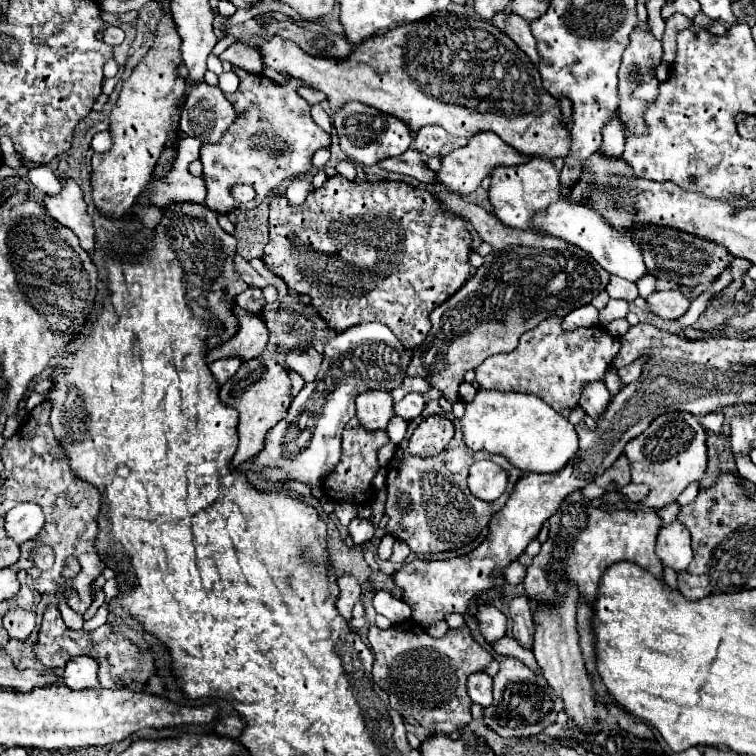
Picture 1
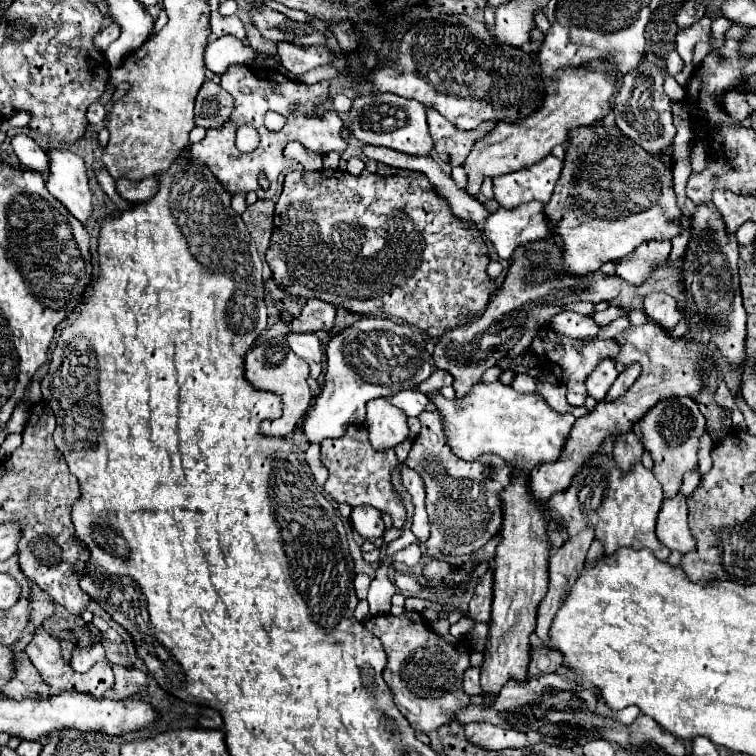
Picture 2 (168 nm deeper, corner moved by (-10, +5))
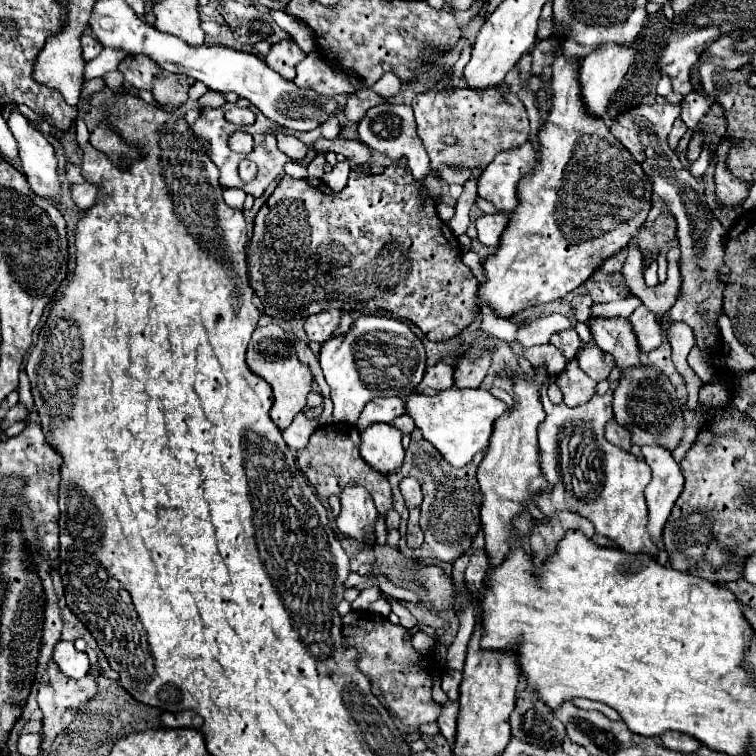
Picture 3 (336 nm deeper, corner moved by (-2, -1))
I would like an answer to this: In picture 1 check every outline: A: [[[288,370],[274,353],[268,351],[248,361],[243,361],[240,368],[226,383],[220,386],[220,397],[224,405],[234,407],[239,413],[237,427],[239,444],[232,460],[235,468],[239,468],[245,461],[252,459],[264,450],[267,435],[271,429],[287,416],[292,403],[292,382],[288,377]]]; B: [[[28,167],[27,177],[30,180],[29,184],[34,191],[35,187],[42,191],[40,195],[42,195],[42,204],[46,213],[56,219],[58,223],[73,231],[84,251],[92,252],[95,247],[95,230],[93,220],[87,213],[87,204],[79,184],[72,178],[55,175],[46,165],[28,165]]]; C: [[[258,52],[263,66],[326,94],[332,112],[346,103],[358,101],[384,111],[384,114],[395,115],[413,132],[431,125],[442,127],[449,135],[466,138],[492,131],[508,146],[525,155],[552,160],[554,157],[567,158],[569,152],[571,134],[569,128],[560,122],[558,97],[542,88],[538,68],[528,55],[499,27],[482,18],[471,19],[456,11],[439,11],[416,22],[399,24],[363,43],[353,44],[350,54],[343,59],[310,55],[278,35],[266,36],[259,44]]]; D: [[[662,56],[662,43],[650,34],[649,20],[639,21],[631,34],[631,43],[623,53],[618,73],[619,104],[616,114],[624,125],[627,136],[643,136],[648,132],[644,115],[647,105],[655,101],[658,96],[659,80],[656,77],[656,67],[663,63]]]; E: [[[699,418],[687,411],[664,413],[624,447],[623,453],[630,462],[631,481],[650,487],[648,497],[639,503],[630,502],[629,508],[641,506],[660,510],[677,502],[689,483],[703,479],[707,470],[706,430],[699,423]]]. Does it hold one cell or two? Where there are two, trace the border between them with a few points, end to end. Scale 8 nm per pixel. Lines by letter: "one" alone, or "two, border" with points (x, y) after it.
A: one
B: two, border (61, 177), (60, 188), (55, 194), (42, 195)
C: one
D: one
E: one

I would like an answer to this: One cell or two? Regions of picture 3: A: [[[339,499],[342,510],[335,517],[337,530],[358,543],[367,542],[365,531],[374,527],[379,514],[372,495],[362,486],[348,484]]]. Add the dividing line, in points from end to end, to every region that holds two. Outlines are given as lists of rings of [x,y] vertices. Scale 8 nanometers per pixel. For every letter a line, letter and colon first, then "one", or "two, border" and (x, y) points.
A: one

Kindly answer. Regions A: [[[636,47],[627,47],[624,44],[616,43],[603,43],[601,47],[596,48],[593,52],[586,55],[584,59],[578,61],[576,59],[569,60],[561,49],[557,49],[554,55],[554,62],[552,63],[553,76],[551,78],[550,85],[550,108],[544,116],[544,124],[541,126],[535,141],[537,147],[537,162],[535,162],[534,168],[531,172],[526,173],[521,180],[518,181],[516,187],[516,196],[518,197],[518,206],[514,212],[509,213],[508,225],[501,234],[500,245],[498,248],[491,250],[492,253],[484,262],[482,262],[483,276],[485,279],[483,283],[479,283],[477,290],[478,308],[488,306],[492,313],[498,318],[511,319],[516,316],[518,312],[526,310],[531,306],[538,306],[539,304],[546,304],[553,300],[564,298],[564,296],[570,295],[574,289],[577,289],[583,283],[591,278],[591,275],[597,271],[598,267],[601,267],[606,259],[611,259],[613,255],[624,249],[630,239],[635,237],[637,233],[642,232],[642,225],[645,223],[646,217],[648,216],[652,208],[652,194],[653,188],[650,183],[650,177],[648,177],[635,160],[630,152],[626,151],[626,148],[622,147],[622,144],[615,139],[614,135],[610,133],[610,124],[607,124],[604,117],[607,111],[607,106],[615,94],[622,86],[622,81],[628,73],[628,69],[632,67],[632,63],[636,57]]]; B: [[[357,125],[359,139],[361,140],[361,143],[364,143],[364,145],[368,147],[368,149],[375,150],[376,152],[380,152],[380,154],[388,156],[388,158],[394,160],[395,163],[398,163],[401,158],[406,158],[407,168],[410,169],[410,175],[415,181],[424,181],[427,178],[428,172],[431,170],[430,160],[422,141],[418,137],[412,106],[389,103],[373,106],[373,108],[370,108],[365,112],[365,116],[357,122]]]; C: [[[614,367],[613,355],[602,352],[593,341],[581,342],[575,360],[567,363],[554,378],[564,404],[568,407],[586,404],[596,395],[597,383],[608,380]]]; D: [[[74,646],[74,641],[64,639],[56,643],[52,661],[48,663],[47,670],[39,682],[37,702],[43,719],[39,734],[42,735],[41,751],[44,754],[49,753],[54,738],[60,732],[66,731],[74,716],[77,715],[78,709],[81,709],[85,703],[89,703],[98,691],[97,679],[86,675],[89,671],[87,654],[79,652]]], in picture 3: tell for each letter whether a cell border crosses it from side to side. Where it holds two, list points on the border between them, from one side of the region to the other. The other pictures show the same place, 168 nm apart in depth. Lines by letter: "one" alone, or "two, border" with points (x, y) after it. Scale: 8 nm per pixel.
A: two, border (580, 61), (578, 86), (582, 102), (591, 114), (603, 118)
B: one
C: two, border (575, 359), (577, 365), (596, 383)
D: two, border (52, 659), (59, 669), (71, 678), (85, 675)

